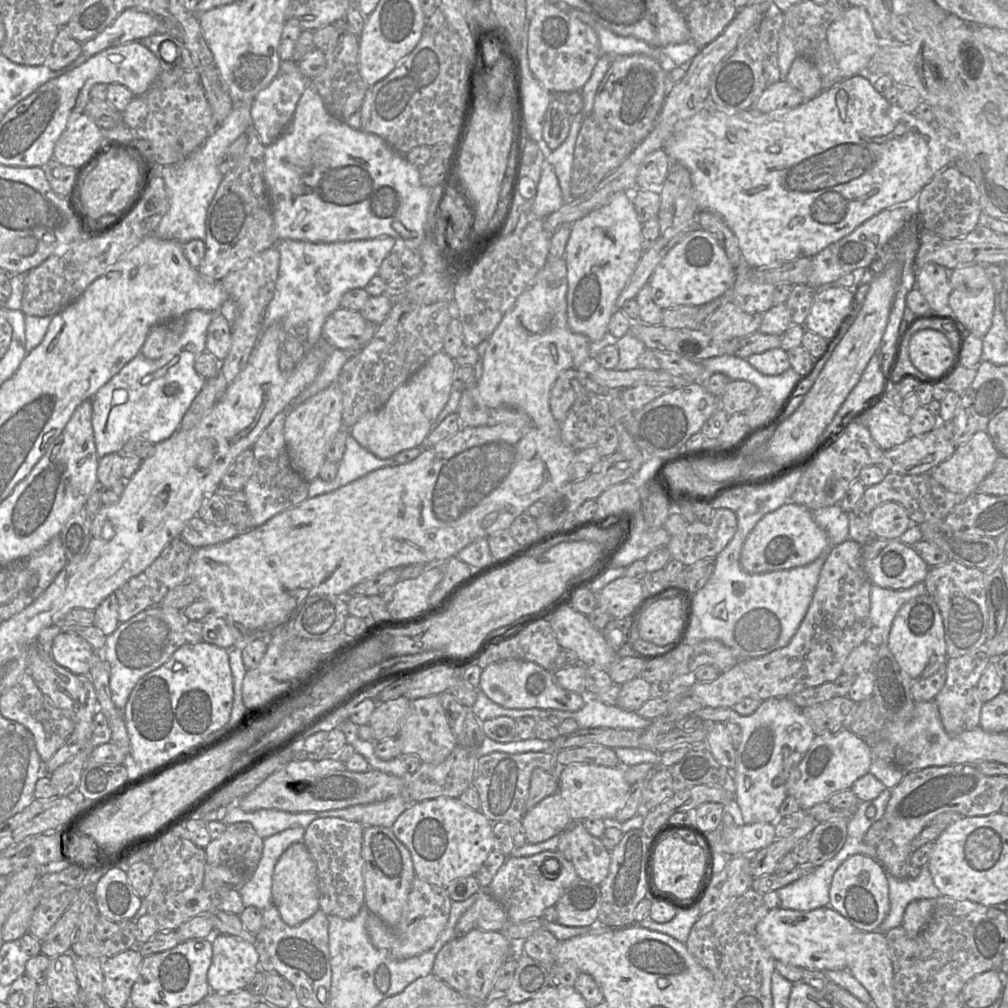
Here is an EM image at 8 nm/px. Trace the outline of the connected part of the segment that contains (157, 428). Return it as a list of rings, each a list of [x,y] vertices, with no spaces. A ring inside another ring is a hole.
[[[204,310],[187,312],[181,336],[165,355],[158,360],[150,360],[141,353],[137,354],[91,398],[91,422],[99,458],[111,453],[121,453],[123,446],[131,439],[145,439],[157,444],[170,438],[178,430],[184,414],[206,382],[196,372],[194,364],[206,351],[207,330],[213,314]],[[161,368],[167,368],[164,376],[144,385],[141,383],[145,376],[154,374]],[[118,389],[126,390],[127,401],[113,405],[112,396]]]

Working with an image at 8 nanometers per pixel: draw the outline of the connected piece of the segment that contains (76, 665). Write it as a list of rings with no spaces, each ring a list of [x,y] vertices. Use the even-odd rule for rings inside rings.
[[[61,632],[53,641],[53,660],[74,674],[88,675],[94,654],[91,645],[73,633]]]

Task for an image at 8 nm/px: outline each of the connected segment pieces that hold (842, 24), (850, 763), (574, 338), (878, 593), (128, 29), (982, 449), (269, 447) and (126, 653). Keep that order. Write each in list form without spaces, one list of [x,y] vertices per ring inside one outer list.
[[[852,6],[827,30],[827,42],[844,79],[866,70],[868,62],[879,49],[877,36],[868,12],[864,7]]]
[[[849,729],[816,735],[800,763],[791,770],[786,781],[788,795],[798,801],[802,810],[825,802],[839,791],[850,789],[853,783],[866,775],[871,766],[869,742]]]
[[[564,257],[547,261],[530,285],[517,297],[488,339],[482,358],[482,374],[476,387],[484,405],[490,408],[510,407],[526,413],[532,424],[548,436],[560,436],[558,423],[550,410],[549,397],[557,377],[567,369],[578,369],[590,357],[590,340],[573,332],[567,323],[567,266]]]
[[[925,582],[903,590],[893,590],[872,584],[870,589],[870,620],[881,629],[882,643],[888,645],[893,620],[899,609],[910,600],[926,594]]]
[[[126,9],[96,37],[82,43],[82,54],[95,55],[110,47],[123,45],[160,33],[162,20],[145,11]]]
[[[986,430],[977,431],[966,442],[956,447],[954,453],[930,471],[931,477],[948,491],[966,498],[978,491],[979,484],[990,474],[1000,456]]]
[[[286,410],[278,413],[251,447],[255,457],[254,469],[243,488],[245,505],[251,514],[251,529],[308,498],[308,482],[293,470],[287,454],[284,439],[286,417]]]
[[[155,605],[119,623],[116,630],[106,637],[103,658],[110,663],[110,689],[114,704],[124,710],[137,682],[148,673],[166,663],[174,652],[186,643],[185,625],[189,621],[182,610]]]

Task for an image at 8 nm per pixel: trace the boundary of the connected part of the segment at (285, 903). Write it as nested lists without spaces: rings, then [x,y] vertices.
[[[303,841],[291,844],[275,865],[272,903],[277,907],[282,920],[290,927],[300,925],[320,909],[317,866]]]

